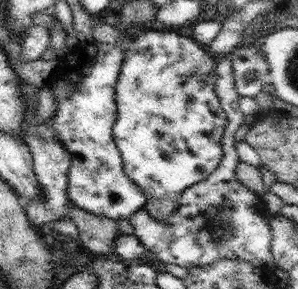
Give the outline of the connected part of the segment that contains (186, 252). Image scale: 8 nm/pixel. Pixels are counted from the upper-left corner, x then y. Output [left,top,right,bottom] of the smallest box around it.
[131,58,274,268]

